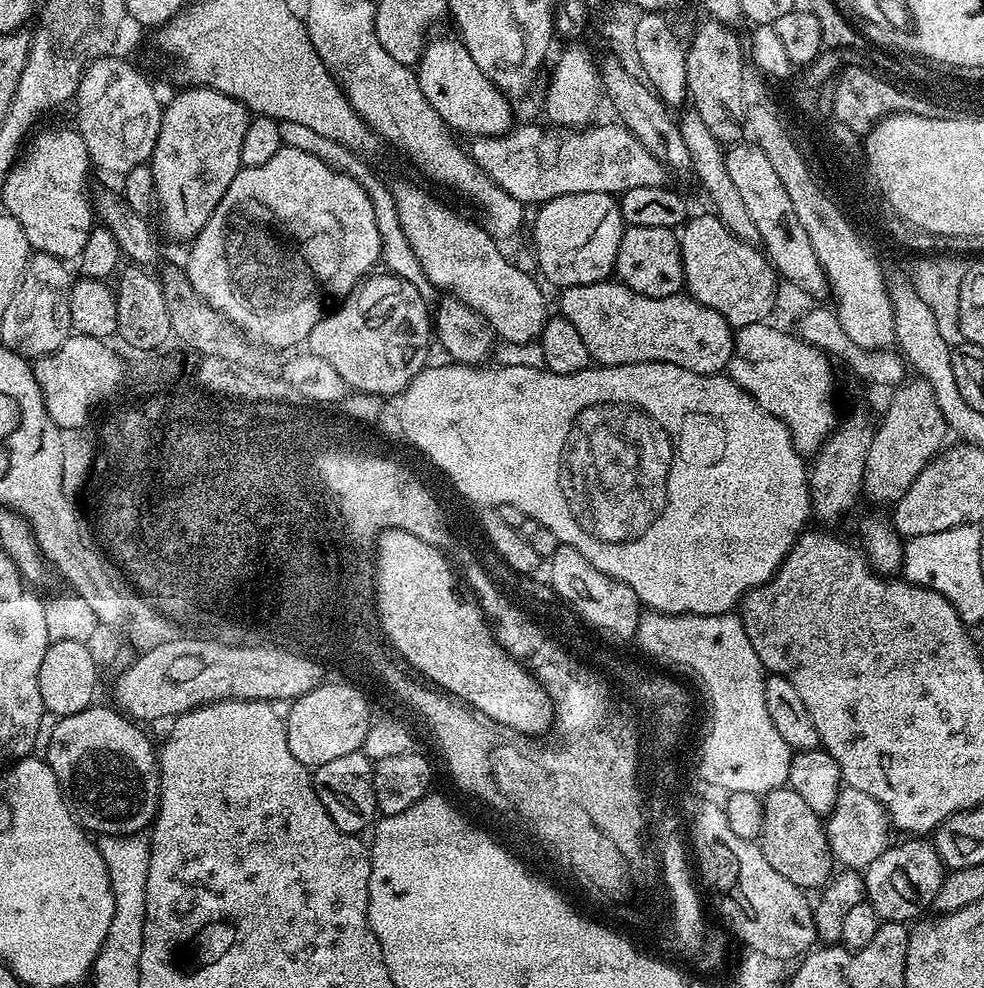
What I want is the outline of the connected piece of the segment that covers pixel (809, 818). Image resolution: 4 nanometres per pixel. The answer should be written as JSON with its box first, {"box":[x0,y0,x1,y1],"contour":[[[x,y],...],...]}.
{"box":[758,786,834,890],"contour":[[[787,786],[775,788],[763,797],[764,801],[764,821],[762,830],[758,837],[758,843],[766,862],[787,881],[792,882],[794,886],[803,890],[819,889],[828,883],[834,872],[834,861],[832,851],[828,845],[828,834],[821,817],[815,812],[811,812],[800,799],[797,798],[793,788]]]}

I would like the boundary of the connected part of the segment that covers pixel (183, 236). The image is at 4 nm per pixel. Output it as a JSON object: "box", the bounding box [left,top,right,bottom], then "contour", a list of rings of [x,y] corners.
{"box":[150,86,250,242],"contour":[[[192,86],[180,91],[184,92],[178,93],[169,104],[167,101],[163,109],[150,167],[156,183],[155,203],[158,208],[160,204],[160,212],[164,215],[165,222],[172,224],[172,232],[178,239],[191,242],[206,226],[206,222],[222,202],[230,182],[234,182],[237,172],[242,167],[242,138],[246,138],[250,112],[233,96],[215,92],[212,88]]]}

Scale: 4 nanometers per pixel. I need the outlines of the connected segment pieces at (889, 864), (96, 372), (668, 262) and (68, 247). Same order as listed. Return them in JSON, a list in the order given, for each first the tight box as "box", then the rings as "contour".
[{"box":[862,838,946,922],"contour":[[[908,838],[905,840],[908,840],[905,844],[893,843],[882,854],[878,854],[878,858],[874,858],[874,862],[870,862],[862,872],[867,903],[874,906],[874,910],[884,922],[912,922],[921,915],[919,912],[923,908],[931,909],[932,900],[938,894],[946,875],[946,869],[935,847],[929,841],[928,844],[924,841],[927,839]]]},{"box":[35,334,119,424],"contour":[[[73,334],[59,350],[35,361],[36,381],[44,391],[44,398],[56,421],[80,424],[80,421],[88,415],[87,406],[107,395],[112,388],[116,388],[116,381],[119,380],[119,365],[115,358],[117,349],[113,347],[109,352],[104,352],[98,340]]]},{"box":[614,226,685,298],"contour":[[[662,226],[625,227],[624,237],[618,246],[614,272],[619,283],[625,284],[637,296],[666,298],[681,295],[685,283],[679,235],[673,229]]]},{"box":[2,131,94,261],"contour":[[[79,131],[72,132],[40,132],[31,137],[32,146],[28,150],[28,172],[12,170],[2,187],[7,215],[18,218],[22,230],[28,239],[29,249],[45,256],[58,256],[61,261],[79,258],[83,254],[87,239],[94,227],[94,204],[88,201],[88,168],[90,161],[86,142],[80,137]]]}]

